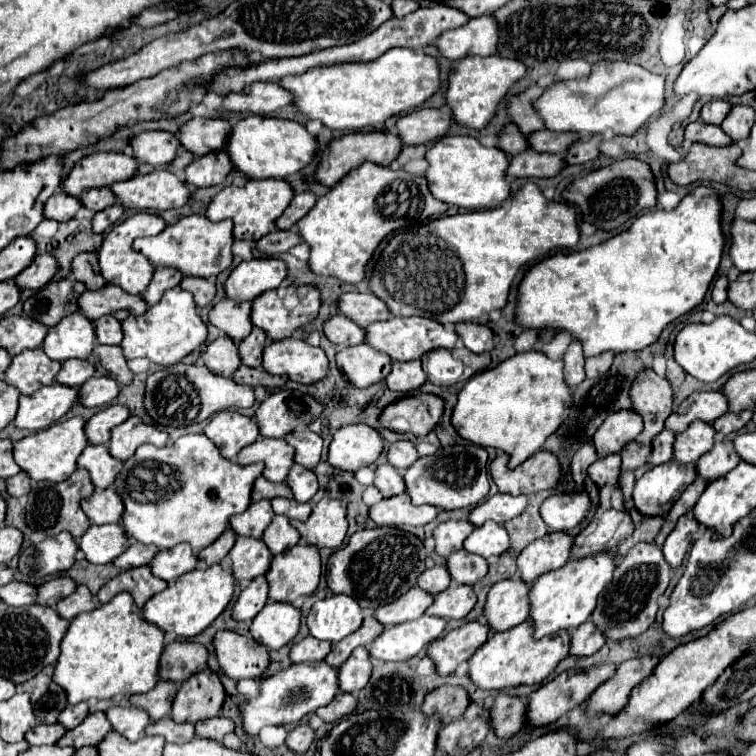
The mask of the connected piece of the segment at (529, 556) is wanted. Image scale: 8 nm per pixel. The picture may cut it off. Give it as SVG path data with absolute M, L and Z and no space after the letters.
M564 532L546 534L532 544L528 544L516 560L516 566L520 570L520 578L526 584L536 582L540 574L546 574L550 570L556 570L568 562L572 546L572 536L566 536Z

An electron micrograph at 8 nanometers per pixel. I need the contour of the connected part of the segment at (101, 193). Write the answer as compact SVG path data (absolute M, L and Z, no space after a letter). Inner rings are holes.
M92 188L92 190L84 190L84 194L80 194L78 200L84 208L100 212L114 204L114 194L108 188Z

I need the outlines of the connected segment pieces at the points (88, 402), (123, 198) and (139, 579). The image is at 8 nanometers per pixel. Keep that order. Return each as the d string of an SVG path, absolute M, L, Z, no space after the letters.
M94 376L78 390L78 402L88 408L106 406L118 396L118 384L110 376Z
M154 170L148 174L134 174L124 182L108 186L116 194L116 204L132 210L170 210L180 208L190 198L188 184L180 182L172 172Z
M140 566L140 568L132 568L126 572L120 572L116 578L112 578L108 584L104 584L98 592L98 600L102 604L110 602L116 594L120 592L128 592L132 594L136 606L144 606L154 594L162 592L168 584L156 576L152 576L150 566Z

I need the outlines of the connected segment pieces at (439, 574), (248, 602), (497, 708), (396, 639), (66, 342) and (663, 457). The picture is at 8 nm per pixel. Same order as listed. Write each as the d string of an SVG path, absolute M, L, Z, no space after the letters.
M432 566L432 568L424 570L418 578L418 586L432 596L446 590L450 586L450 574L448 574L446 566Z
M258 576L244 588L238 600L232 606L232 618L236 622L250 622L266 604L268 600L268 582L264 576Z
M498 694L490 706L490 724L498 738L510 738L524 726L526 698Z
M422 616L420 620L402 622L392 628L386 628L370 646L368 652L378 660L410 660L424 646L442 636L446 620L434 616Z
M74 312L68 314L60 324L52 326L42 342L44 354L56 362L64 362L70 358L86 360L96 346L94 322L86 316Z
M662 430L654 440L652 440L652 454L648 458L648 464L658 466L668 460L672 460L672 442L674 442L674 432Z

